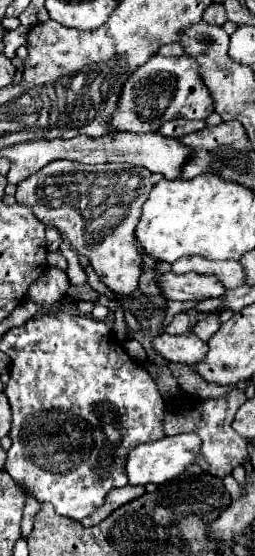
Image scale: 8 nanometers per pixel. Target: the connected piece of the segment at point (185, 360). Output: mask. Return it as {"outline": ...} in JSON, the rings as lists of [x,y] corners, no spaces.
{"outline":[[[192,332],[182,336],[170,336],[160,334],[154,338],[152,348],[158,356],[162,356],[168,362],[180,362],[180,364],[196,364],[206,356],[206,342],[196,338]]]}

